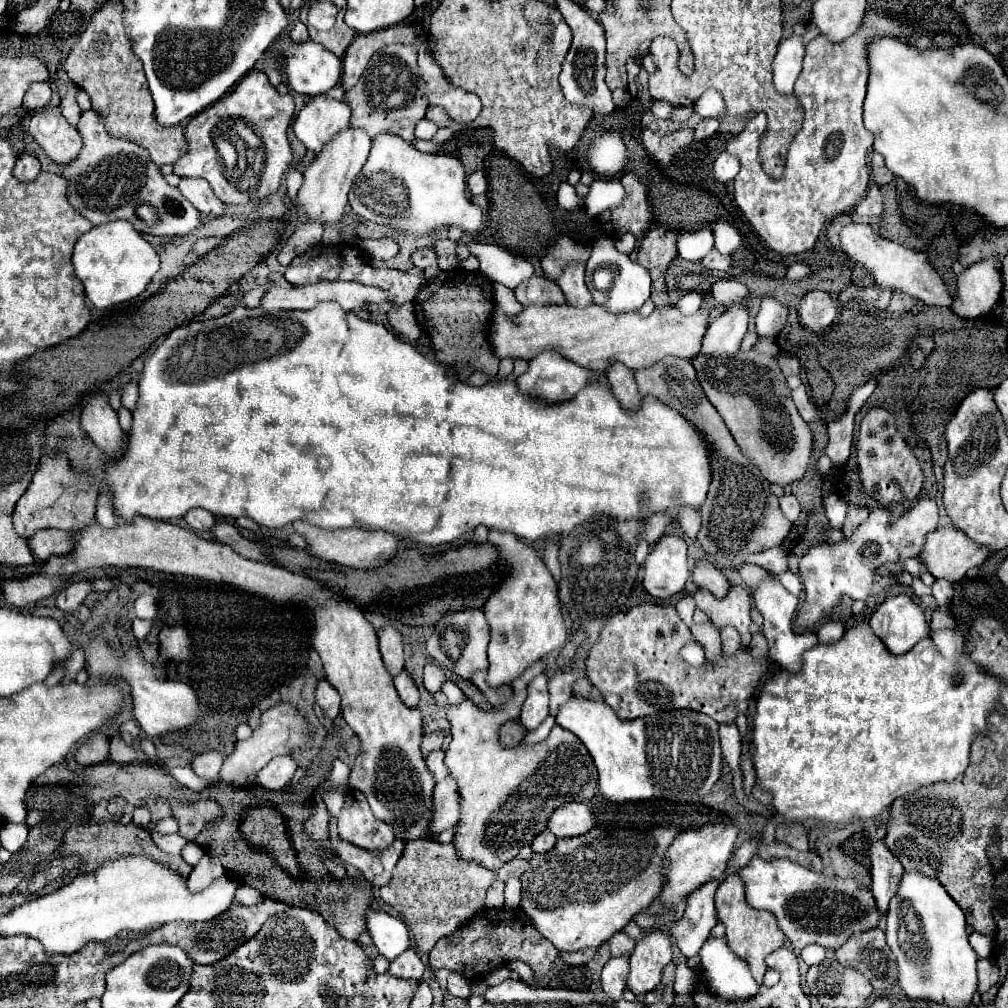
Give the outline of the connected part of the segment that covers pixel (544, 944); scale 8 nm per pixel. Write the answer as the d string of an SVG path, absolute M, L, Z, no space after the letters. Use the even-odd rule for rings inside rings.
M482 908L472 920L460 926L454 934L442 938L428 954L428 958L432 972L446 968L450 972L462 974L472 984L478 984L484 982L492 970L508 964L510 960L526 962L536 978L544 978L554 966L558 950L546 938L538 936L538 930L534 930L534 924L530 922L530 918L526 918L526 914L506 908L500 910Z

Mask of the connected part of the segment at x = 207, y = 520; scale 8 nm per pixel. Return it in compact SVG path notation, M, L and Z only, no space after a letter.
M190 510L186 516L184 516L186 524L198 532L208 532L214 524L216 524L216 518L214 514L210 514L208 510Z

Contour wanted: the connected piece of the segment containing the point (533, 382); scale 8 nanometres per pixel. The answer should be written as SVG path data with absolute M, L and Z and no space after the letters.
M550 350L530 360L528 370L516 378L516 386L524 394L534 394L534 398L542 398L544 402L566 402L566 398L574 398L588 380L590 372Z

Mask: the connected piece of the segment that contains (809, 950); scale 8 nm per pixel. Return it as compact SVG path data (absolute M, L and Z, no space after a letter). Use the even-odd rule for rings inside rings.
M808 944L806 948L802 948L800 956L802 956L802 960L804 960L806 964L812 966L812 964L820 964L820 962L826 958L826 952L824 952L824 948L818 946L818 944Z

